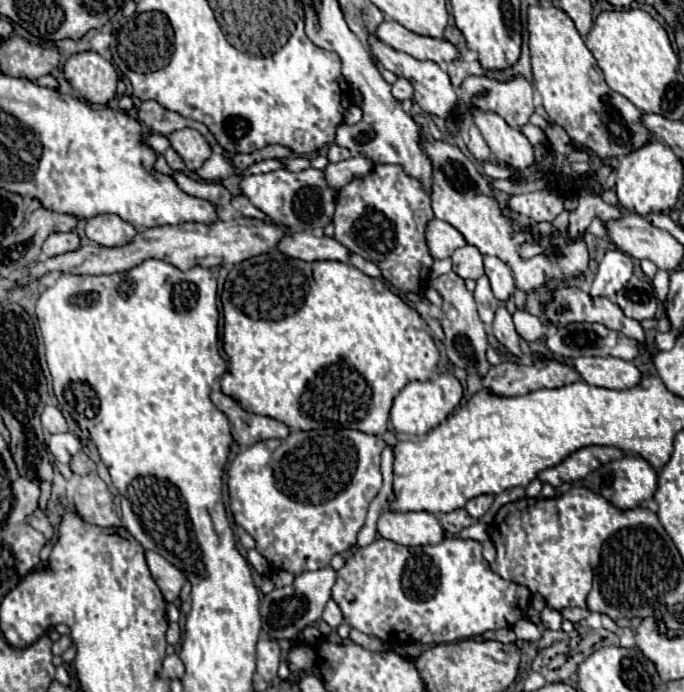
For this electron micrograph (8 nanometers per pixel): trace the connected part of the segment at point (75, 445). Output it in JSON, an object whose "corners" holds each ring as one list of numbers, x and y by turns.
{"corners":[[64,432,64,434,52,434,48,440,48,448,58,462,68,464,70,458,82,448,82,444,80,444,80,438]]}

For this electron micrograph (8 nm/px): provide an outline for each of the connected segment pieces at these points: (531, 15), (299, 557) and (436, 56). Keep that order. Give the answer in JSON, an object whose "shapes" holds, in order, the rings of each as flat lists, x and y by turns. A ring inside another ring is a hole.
{"shapes":[[[528,6,528,46,534,88,542,96,544,110,554,124,564,126,574,146,592,150,604,160,626,156,652,140,652,134,640,122,640,110,622,94,608,88,584,38,562,8]],[[346,428,334,432,290,432,282,442,262,440,244,448,228,470,230,508,236,524,256,540,256,550,268,558,272,568,298,576,306,570,328,566,334,554,356,544,356,534,364,524,368,504,382,488,380,452,384,446,386,442,380,436]],[[386,18,376,36,388,44,390,48,398,52,406,52,414,56,416,60,430,60,436,64,448,64,458,58,460,50,456,44,448,42,446,38,432,38,432,36,422,36,416,32,410,32,402,24,394,22,392,18]]]}

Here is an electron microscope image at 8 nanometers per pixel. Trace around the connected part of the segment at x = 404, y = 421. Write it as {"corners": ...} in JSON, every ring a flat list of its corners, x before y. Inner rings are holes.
{"corners":[[440,374,434,380,426,382,410,382,402,388,402,392,394,398,394,406,390,410,390,422,396,432,404,432,410,436,424,436,432,428,436,428,446,416,460,404,462,386,452,374]]}

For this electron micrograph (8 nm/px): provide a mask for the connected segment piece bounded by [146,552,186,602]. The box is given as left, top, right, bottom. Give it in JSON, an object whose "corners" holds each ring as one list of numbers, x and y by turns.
{"corners":[[146,552,146,562,166,602,174,602,184,586,184,574,178,568,174,568,168,560,164,560,158,552]]}

